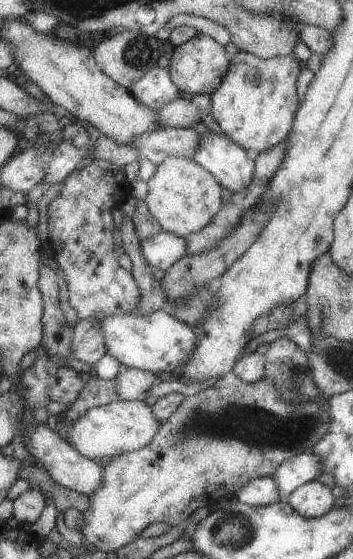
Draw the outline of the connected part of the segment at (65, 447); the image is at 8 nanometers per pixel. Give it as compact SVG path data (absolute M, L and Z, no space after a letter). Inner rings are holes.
M36 424L36 427L29 431L30 436L26 438L28 450L36 460L44 465L55 482L86 494L88 497L93 496L102 487L105 468L101 463L97 463L88 456L83 456L70 442L64 441L56 431L48 429L47 425Z

